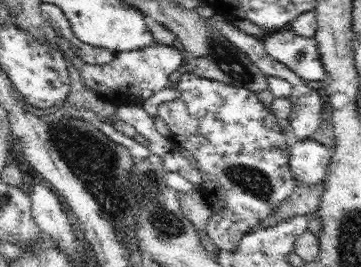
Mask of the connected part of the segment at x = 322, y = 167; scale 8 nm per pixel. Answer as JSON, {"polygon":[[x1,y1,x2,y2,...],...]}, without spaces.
{"polygon":[[312,138,299,140,291,146,289,167,295,181,308,186,324,184,331,164,332,151]]}

